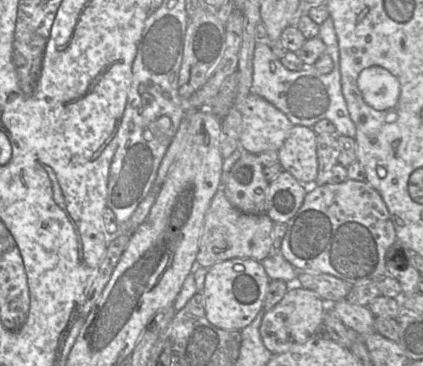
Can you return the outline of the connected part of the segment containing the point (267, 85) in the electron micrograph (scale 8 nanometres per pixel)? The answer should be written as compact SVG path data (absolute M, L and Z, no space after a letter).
M330 17L319 25L318 37L320 37L325 43L326 53L328 53L333 60L334 66L329 74L323 75L319 73L314 67L305 67L300 71L289 70L273 53L269 46L270 42L264 43L262 41L257 41L253 56L253 77L251 91L252 93L264 98L281 112L283 112L293 125L302 125L312 128L312 126L318 121L322 119L328 119L335 125L338 135L354 138L356 135L356 127L350 118L347 104L342 92L338 38L334 27L334 22Z

